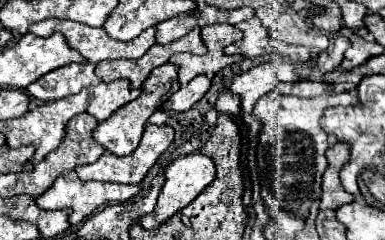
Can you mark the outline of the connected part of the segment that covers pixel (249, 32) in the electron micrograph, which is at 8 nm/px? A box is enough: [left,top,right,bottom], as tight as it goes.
[224,17,272,59]

